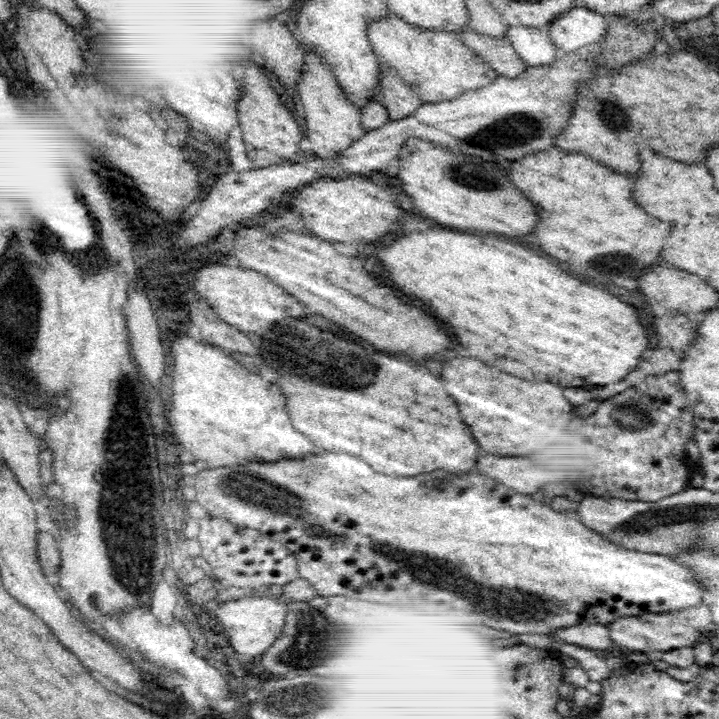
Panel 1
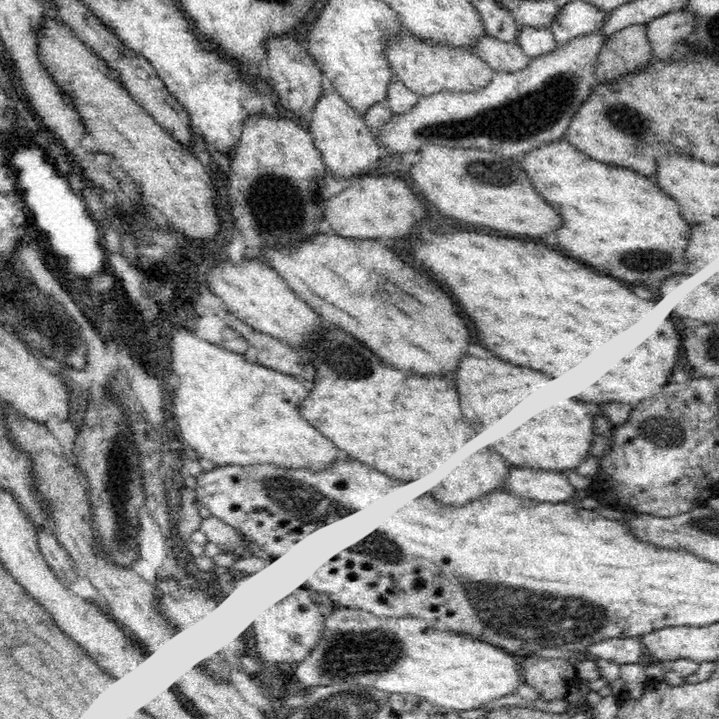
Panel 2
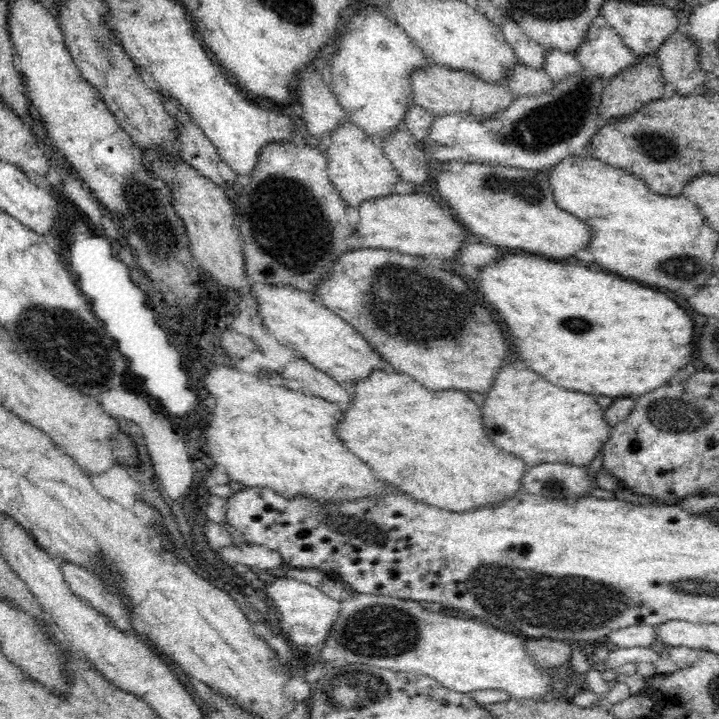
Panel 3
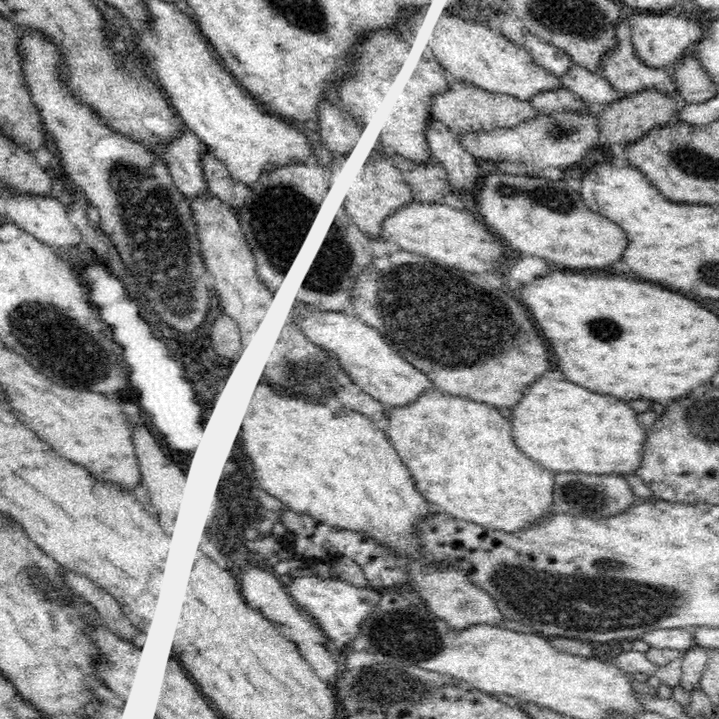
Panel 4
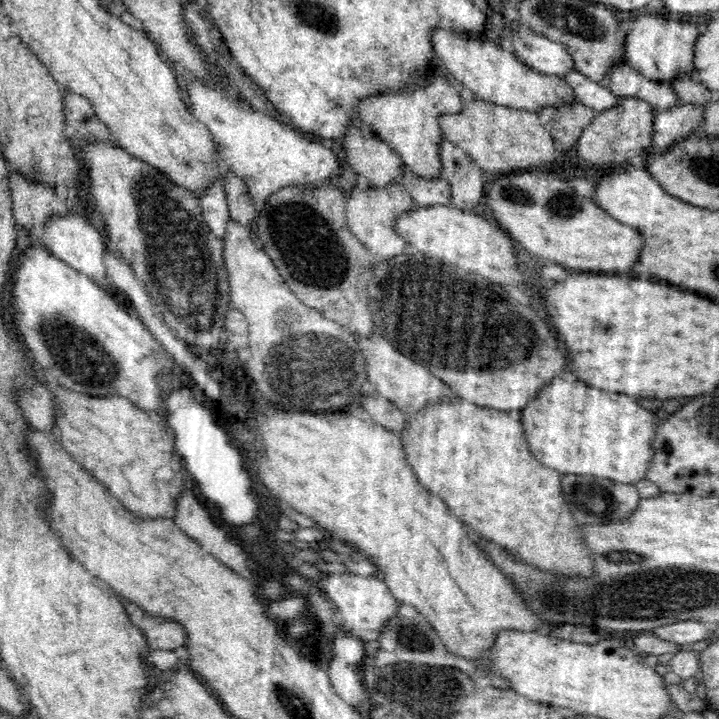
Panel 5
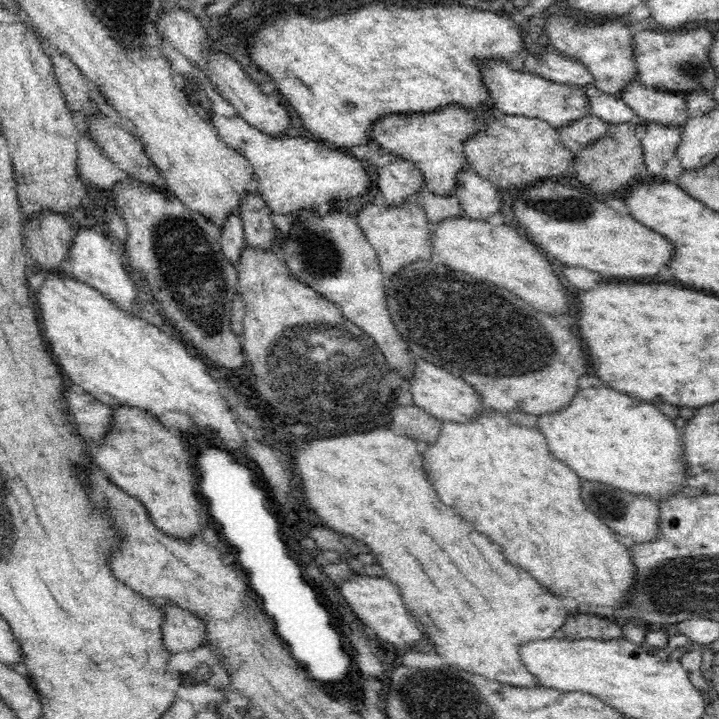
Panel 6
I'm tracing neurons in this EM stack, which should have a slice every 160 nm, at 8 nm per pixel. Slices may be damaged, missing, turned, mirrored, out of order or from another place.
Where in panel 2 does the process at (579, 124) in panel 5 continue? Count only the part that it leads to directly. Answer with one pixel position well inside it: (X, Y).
(502, 56)

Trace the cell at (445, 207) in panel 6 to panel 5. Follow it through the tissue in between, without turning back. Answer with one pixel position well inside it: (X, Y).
(435, 192)

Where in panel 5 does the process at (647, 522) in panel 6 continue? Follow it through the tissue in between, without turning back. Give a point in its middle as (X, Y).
(593, 500)

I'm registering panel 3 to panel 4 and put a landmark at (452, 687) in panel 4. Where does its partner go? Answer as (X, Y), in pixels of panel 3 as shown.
(445, 684)

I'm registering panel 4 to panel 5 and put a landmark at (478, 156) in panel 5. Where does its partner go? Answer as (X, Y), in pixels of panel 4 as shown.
(488, 160)

